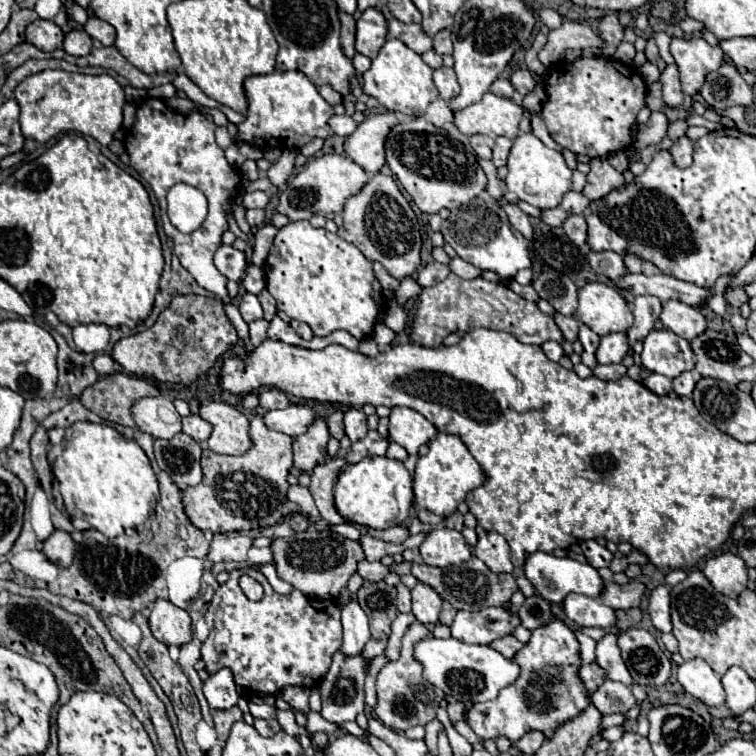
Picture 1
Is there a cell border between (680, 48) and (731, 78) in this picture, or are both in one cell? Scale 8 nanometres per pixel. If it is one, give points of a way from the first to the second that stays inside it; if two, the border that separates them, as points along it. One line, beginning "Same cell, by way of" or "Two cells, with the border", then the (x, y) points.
Two cells, with the border (699, 92), (706, 76), (710, 72), (716, 71), (717, 67), (720, 67), (721, 63), (726, 60)

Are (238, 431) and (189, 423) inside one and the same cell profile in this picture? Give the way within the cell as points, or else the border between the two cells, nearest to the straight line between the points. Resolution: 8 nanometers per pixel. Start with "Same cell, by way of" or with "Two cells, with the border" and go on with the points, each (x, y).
Two cells, with the border (197, 413), (206, 422), (208, 422), (209, 425), (212, 425), (212, 433), (208, 438), (206, 447)

